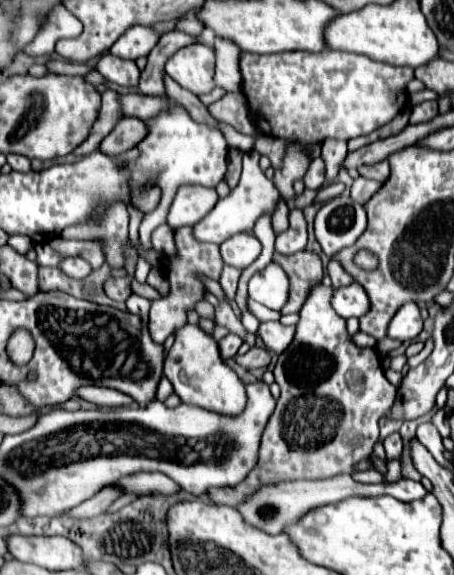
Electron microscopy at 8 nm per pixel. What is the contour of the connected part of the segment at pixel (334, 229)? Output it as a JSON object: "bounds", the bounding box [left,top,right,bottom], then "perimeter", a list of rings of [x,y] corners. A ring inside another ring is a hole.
{"bounds":[314,194,366,258],"perimeter":[[[342,194],[322,204],[316,214],[314,230],[322,252],[332,258],[338,250],[352,246],[366,230],[366,212],[362,204]]]}

